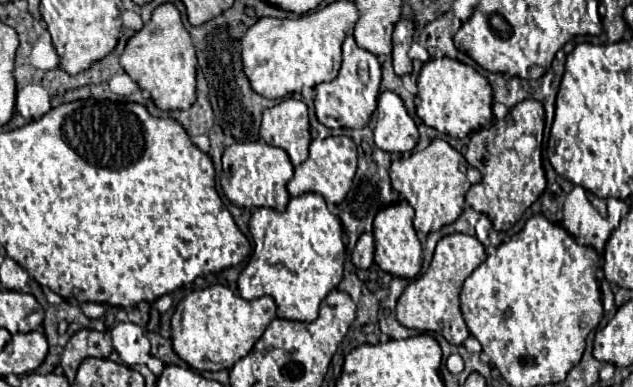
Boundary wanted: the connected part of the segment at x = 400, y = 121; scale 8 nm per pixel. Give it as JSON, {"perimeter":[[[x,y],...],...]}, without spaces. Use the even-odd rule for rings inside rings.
{"perimeter":[[[385,90],[377,98],[375,146],[385,152],[411,152],[417,146],[419,132],[413,118],[407,114],[403,100]]]}

